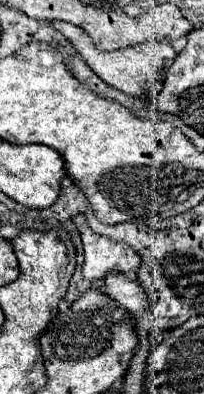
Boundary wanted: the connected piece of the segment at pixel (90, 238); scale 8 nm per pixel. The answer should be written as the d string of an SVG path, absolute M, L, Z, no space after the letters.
M75 215L73 223L77 225L83 245L85 245L85 279L103 279L107 273L135 273L141 265L141 257L127 243L111 241L103 235L97 235L85 221L85 215Z

